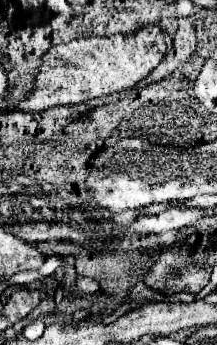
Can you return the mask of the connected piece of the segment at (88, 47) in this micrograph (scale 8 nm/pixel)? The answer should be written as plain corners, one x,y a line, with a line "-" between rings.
144,26
136,34
116,34
110,38
80,38
50,48
36,74
34,92
20,102
24,112
42,112
52,106
74,106
112,92
130,90
144,80
170,50
170,36
158,26

